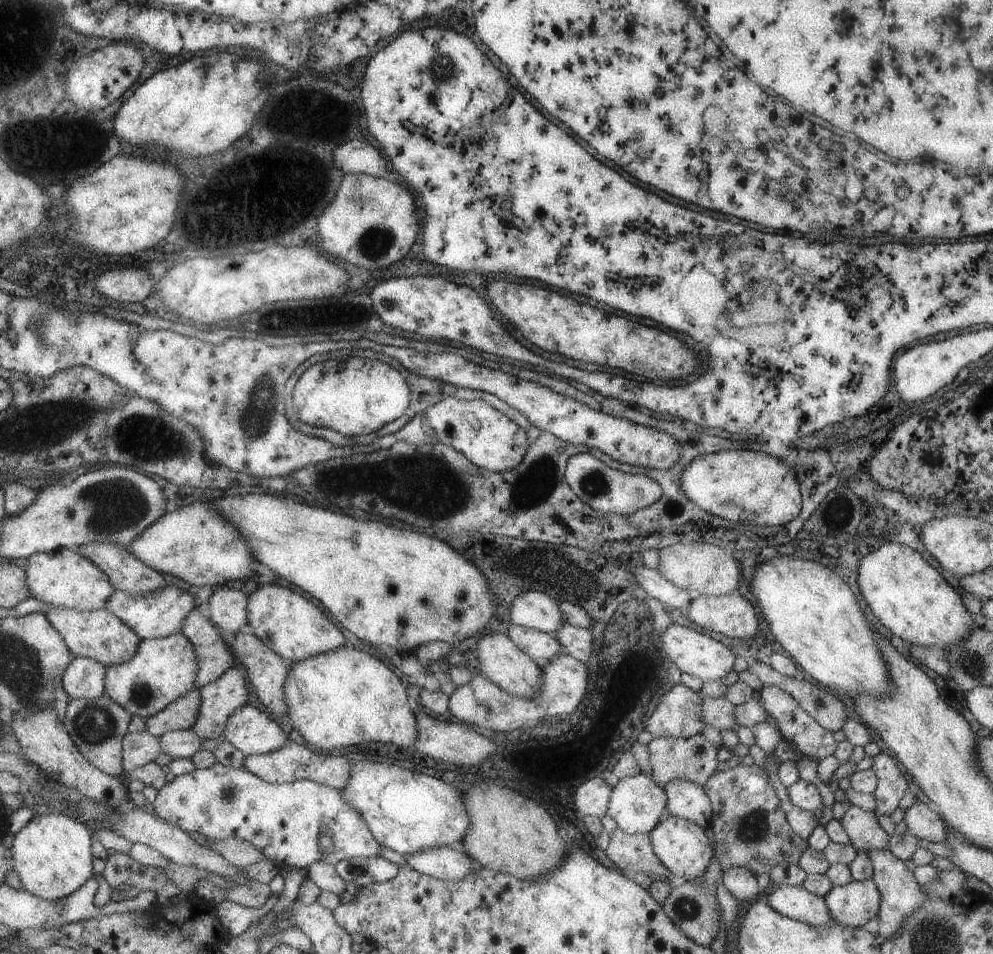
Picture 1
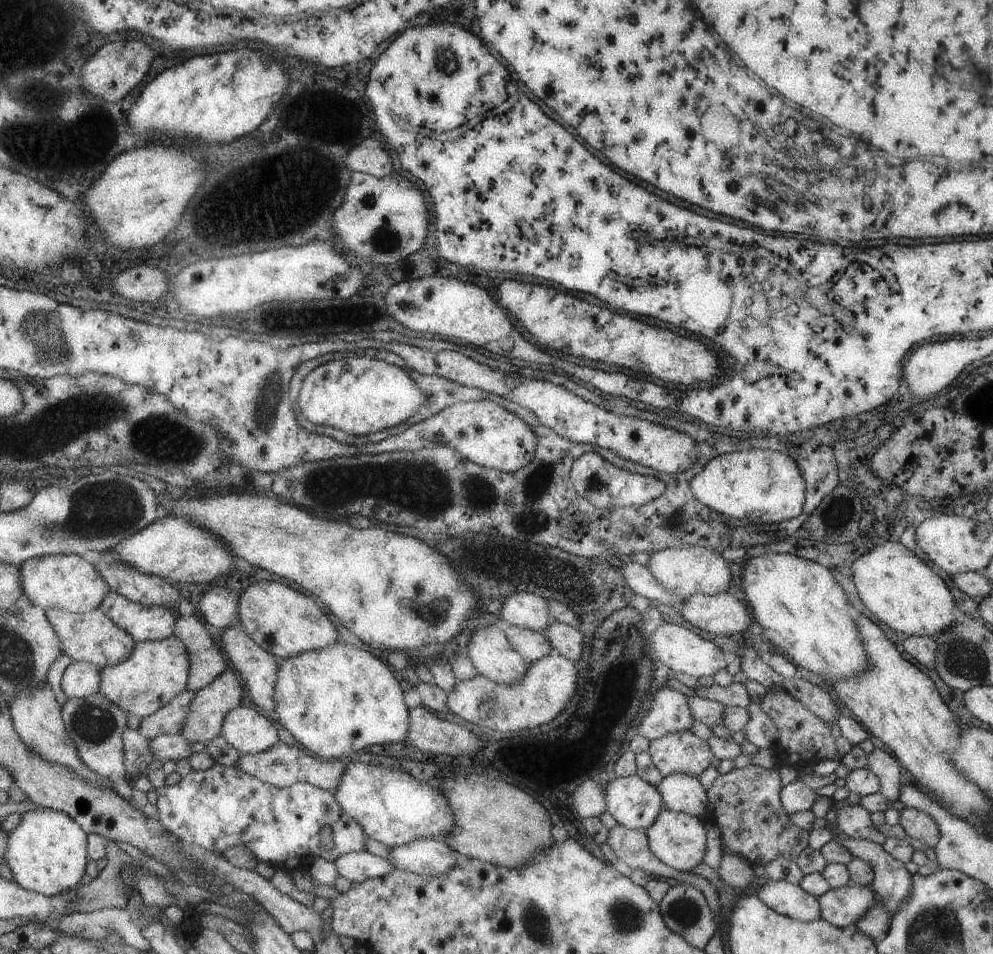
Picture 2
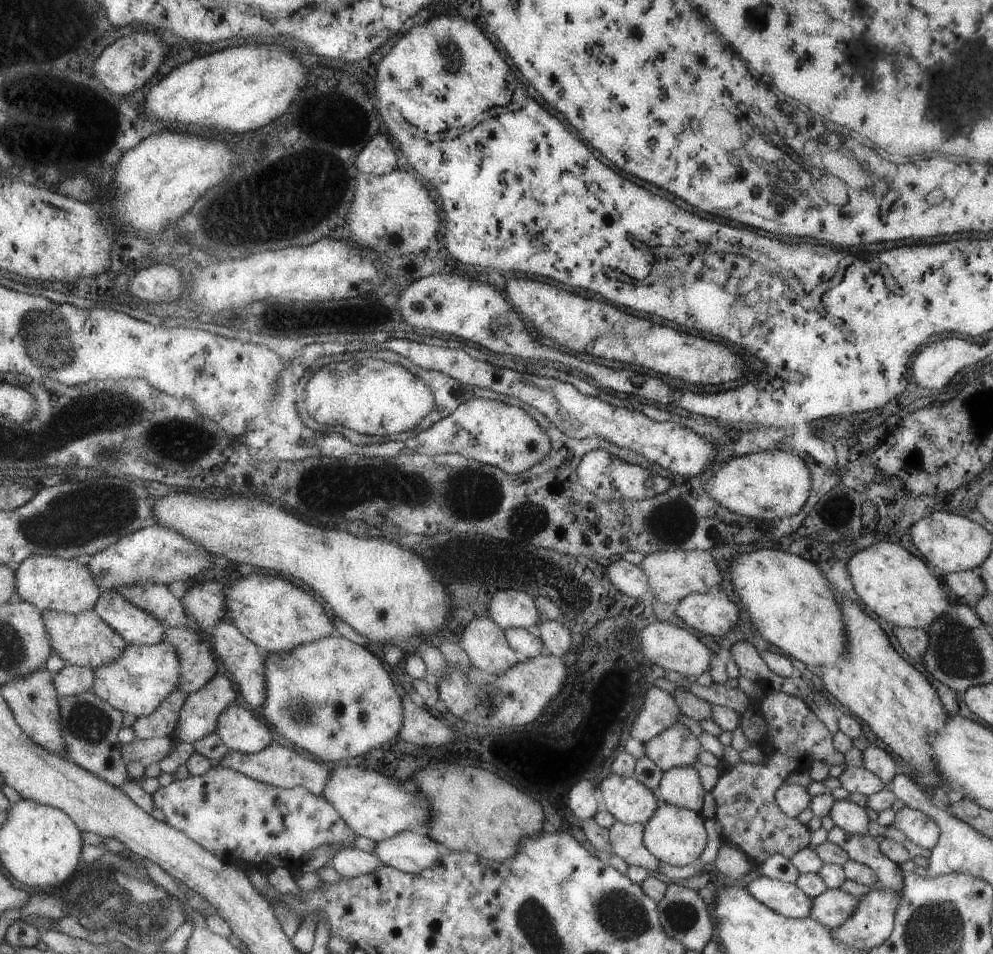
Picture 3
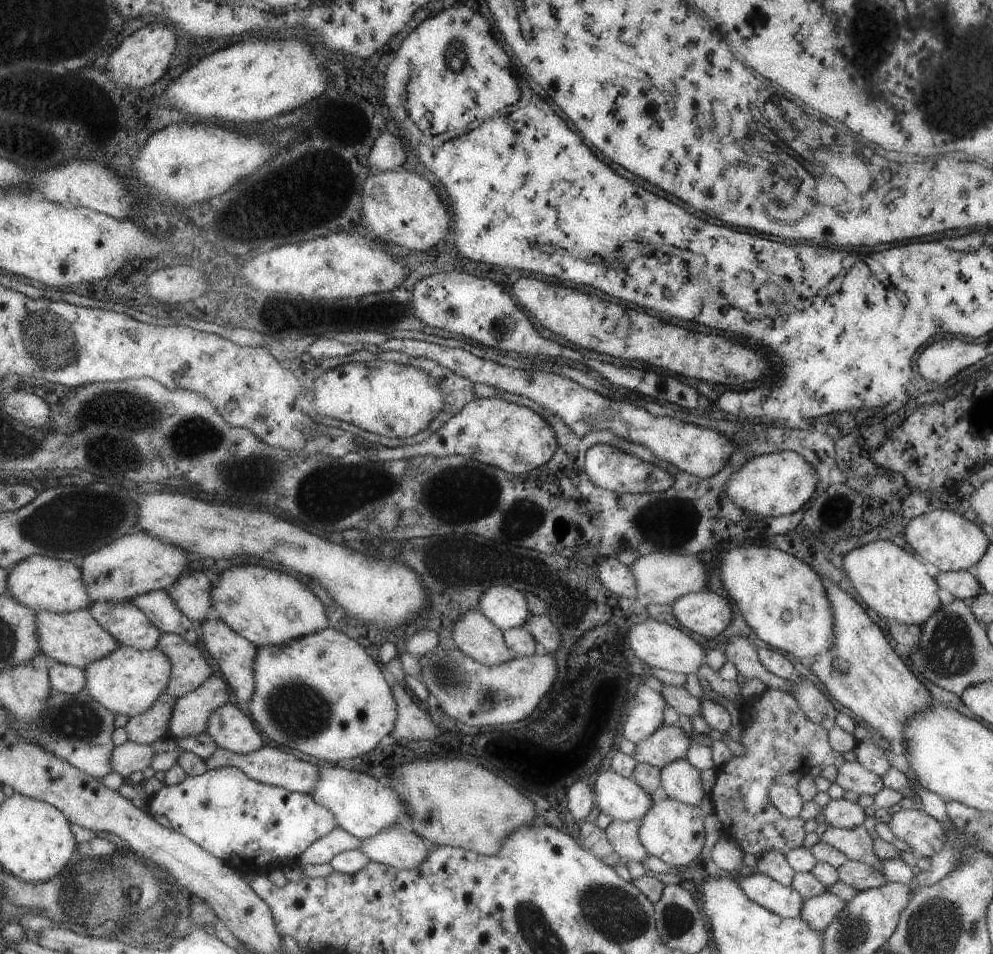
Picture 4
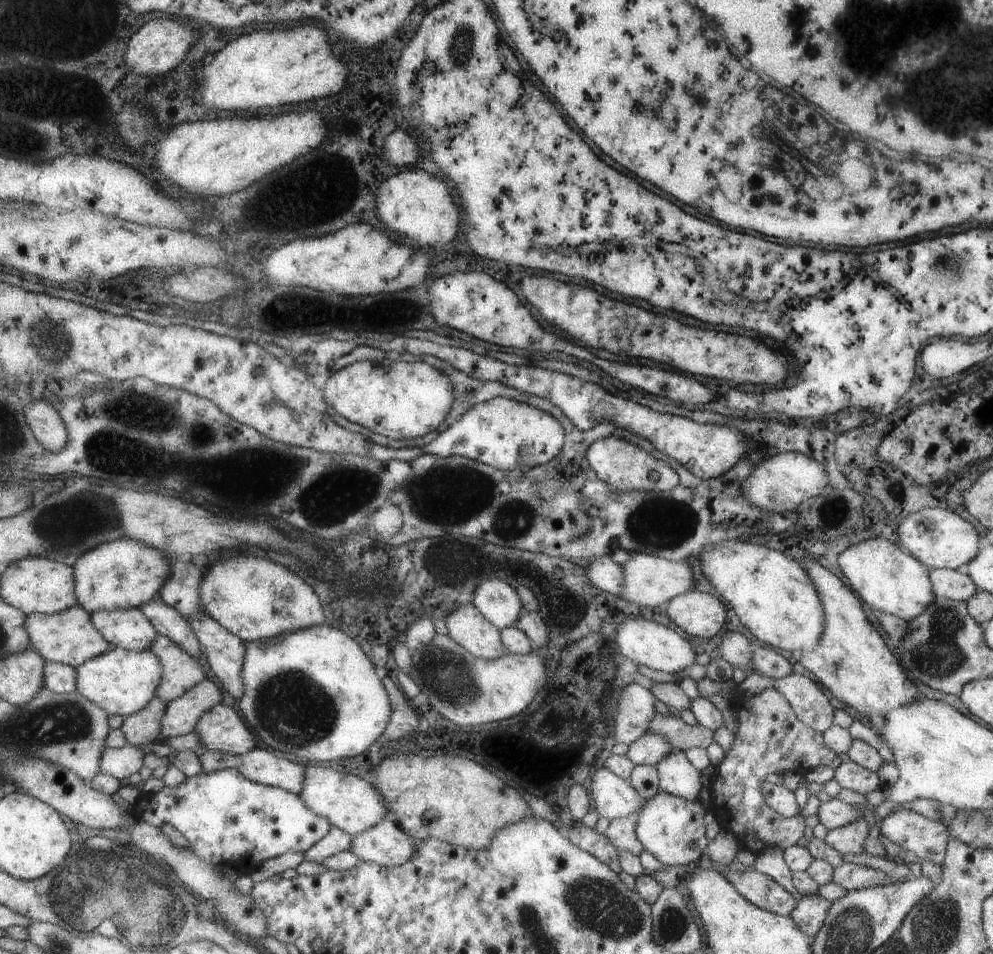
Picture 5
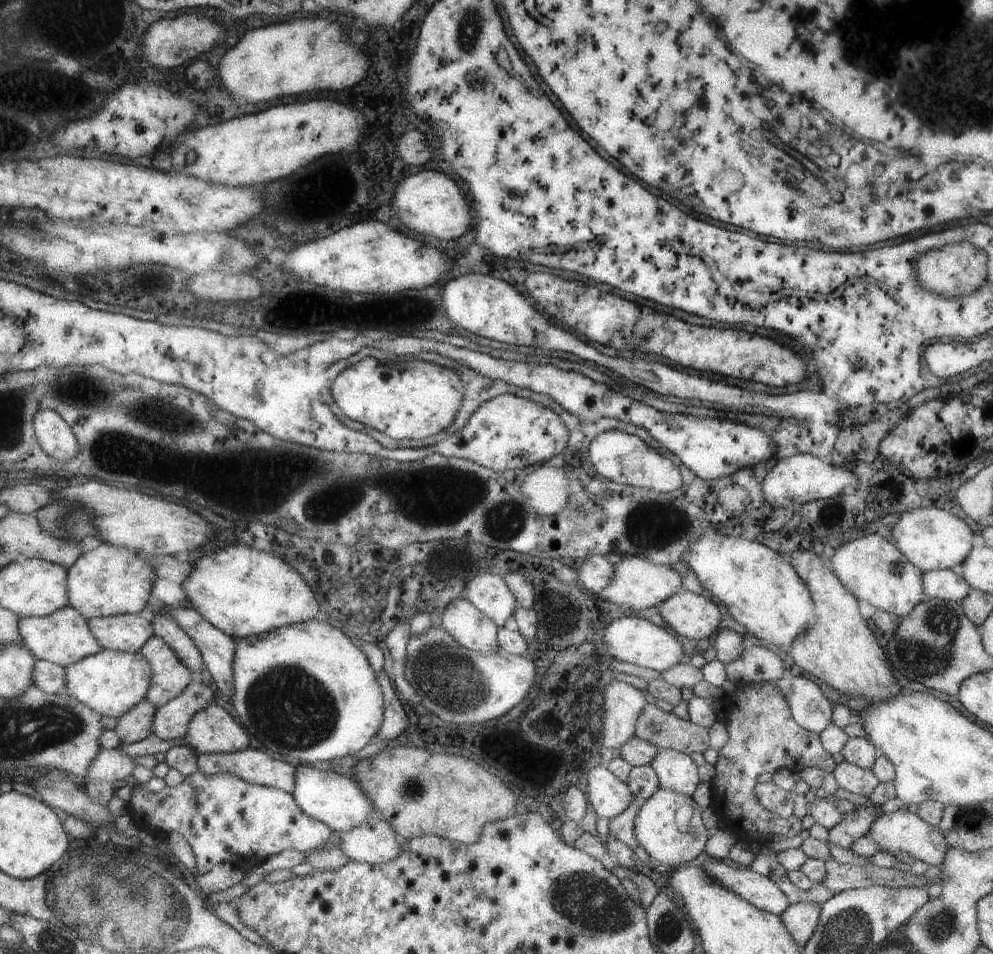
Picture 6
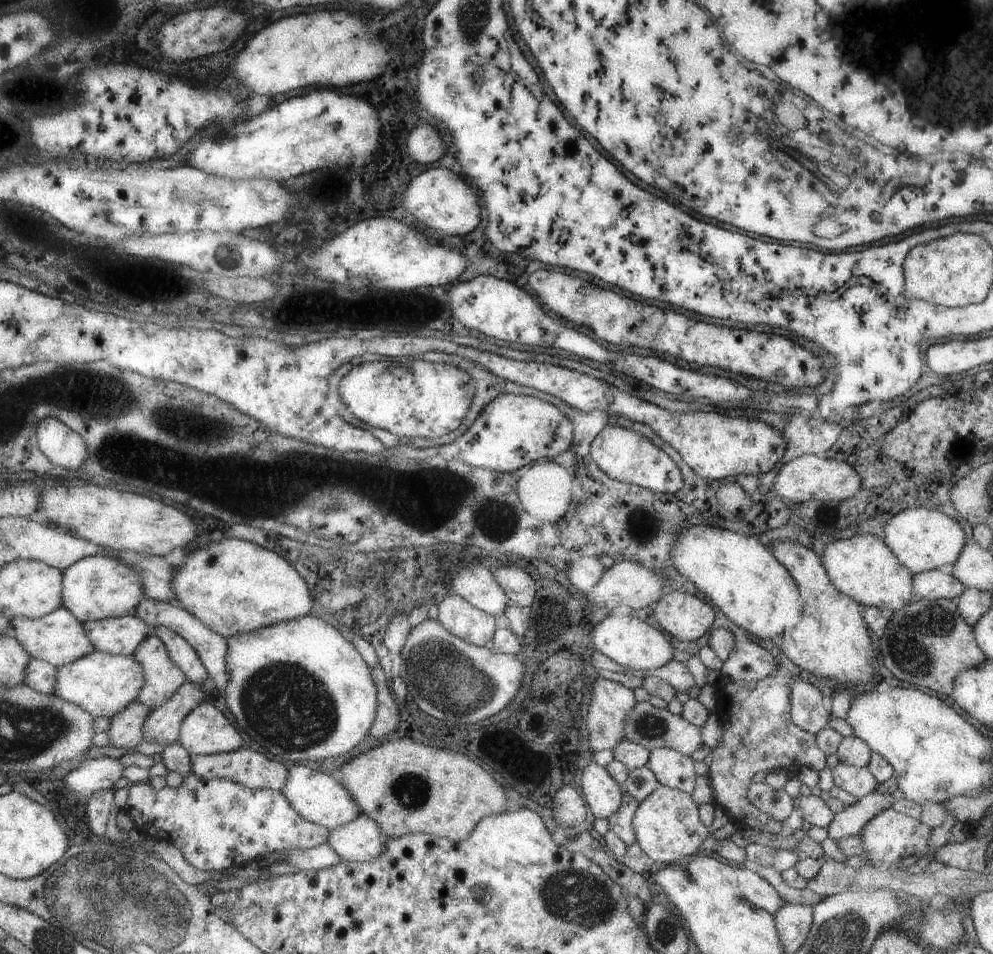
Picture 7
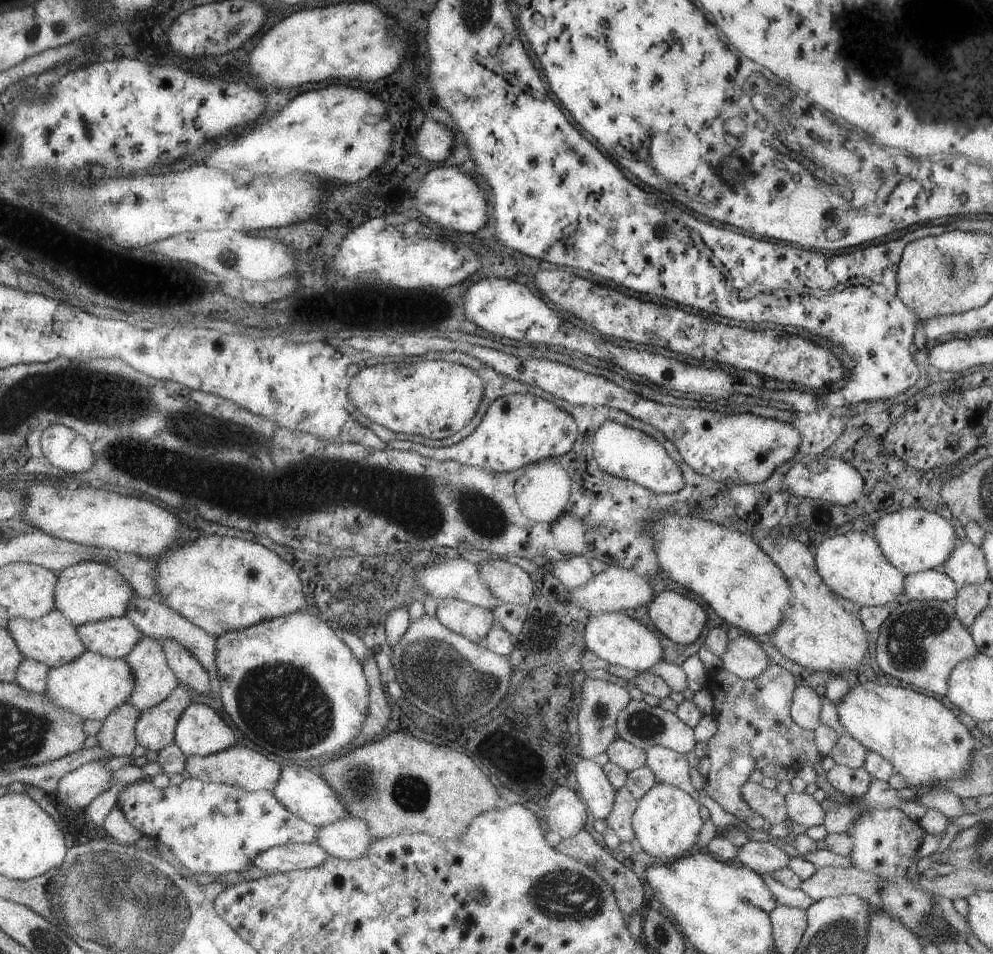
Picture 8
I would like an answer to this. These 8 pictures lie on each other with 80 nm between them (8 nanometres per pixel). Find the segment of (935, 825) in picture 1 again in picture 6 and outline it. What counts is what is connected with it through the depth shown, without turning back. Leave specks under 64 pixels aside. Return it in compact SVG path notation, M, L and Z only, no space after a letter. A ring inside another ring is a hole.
M906 807L890 813L881 812L870 824L865 835L869 836L879 851L885 851L891 855L893 852L907 852L914 860L921 860L928 865L941 866L946 849L949 847L937 826L923 822L915 813L907 811Z

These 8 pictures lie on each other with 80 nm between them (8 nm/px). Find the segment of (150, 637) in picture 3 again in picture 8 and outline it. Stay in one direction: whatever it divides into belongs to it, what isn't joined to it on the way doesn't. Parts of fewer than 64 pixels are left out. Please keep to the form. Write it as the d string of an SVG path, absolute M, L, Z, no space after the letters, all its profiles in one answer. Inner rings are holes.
M127 615L81 625L78 633L87 651L114 659L129 655L144 637Z

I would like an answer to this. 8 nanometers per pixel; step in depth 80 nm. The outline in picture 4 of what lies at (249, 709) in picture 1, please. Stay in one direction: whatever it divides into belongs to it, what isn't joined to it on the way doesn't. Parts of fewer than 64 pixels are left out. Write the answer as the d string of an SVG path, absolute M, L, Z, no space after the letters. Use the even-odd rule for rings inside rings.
M229 703L210 714L206 730L222 749L235 754L249 754L261 748L261 736L237 706Z

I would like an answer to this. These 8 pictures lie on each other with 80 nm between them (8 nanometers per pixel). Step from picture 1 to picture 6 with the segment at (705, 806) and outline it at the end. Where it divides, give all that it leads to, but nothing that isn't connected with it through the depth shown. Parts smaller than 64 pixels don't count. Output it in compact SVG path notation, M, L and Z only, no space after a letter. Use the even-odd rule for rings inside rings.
M658 748L650 764L658 778L658 786L691 797L699 780L697 767L685 753Z

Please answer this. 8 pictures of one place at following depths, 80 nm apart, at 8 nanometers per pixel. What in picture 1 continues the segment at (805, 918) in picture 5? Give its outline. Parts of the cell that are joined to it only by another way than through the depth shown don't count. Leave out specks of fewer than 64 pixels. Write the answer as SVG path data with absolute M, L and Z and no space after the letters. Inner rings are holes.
M872 879L831 887L822 897L831 918L844 927L865 926L878 911L879 893Z

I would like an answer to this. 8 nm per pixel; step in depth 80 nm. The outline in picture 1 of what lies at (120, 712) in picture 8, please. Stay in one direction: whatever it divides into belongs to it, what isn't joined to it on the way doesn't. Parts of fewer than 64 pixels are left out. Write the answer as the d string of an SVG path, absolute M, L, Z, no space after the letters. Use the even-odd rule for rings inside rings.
M199 688L190 690L158 715L149 718L146 722L147 731L160 737L169 731L192 729L198 722L202 704L202 692Z

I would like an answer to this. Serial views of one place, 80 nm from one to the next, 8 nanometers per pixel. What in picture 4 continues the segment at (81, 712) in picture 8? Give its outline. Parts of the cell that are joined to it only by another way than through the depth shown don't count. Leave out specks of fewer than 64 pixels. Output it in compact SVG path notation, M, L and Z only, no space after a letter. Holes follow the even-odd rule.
M121 645L108 658L92 662L84 671L84 690L87 693L116 715L136 717L147 712L166 692L172 673L172 662L162 649L139 650Z

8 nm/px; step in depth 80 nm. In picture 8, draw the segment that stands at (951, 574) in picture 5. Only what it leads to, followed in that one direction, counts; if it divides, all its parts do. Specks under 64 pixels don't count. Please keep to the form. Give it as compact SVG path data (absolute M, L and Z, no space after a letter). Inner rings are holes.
M933 569L909 573L902 580L901 600L952 602L958 587L945 573Z

